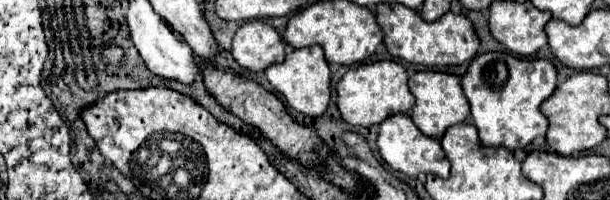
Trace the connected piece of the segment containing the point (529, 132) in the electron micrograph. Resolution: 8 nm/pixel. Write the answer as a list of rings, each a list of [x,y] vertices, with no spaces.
[[[484,52],[472,60],[466,76],[462,78],[462,88],[470,102],[472,122],[478,128],[482,144],[496,144],[508,150],[526,148],[536,136],[546,134],[548,130],[548,118],[540,112],[540,104],[556,90],[556,66],[552,60],[526,60],[508,52]]]

